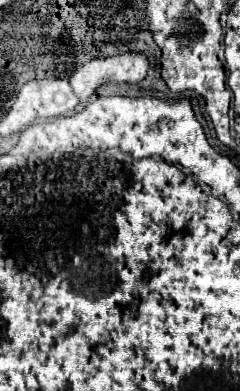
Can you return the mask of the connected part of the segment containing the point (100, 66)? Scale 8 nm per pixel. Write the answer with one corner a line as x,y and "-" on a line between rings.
126,52
86,62
72,74
70,82
80,100
88,100
96,92
96,88
106,80
140,82
146,76
146,72
148,56
138,52

